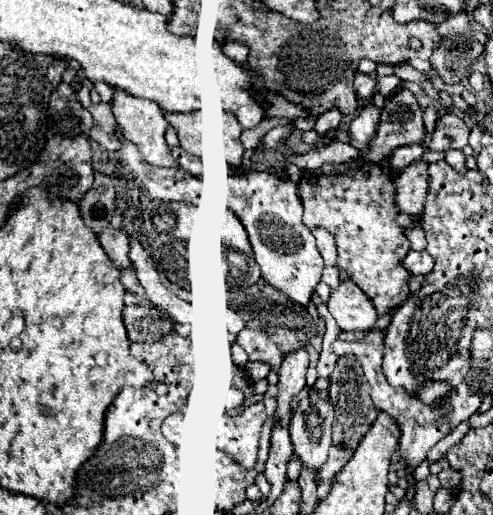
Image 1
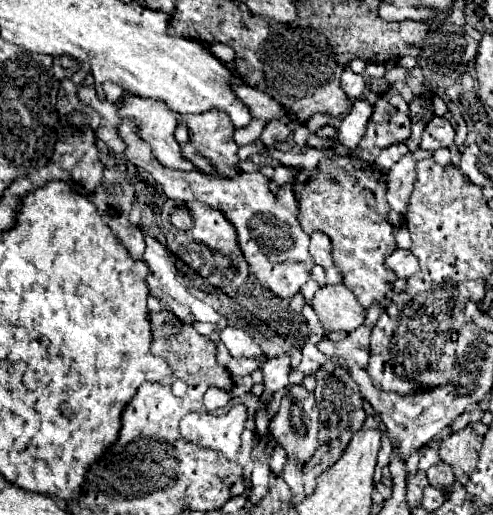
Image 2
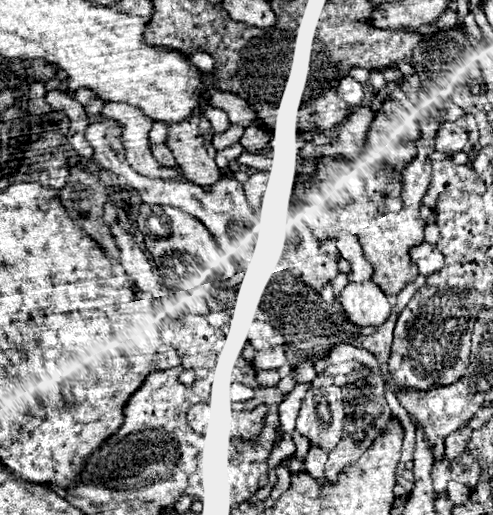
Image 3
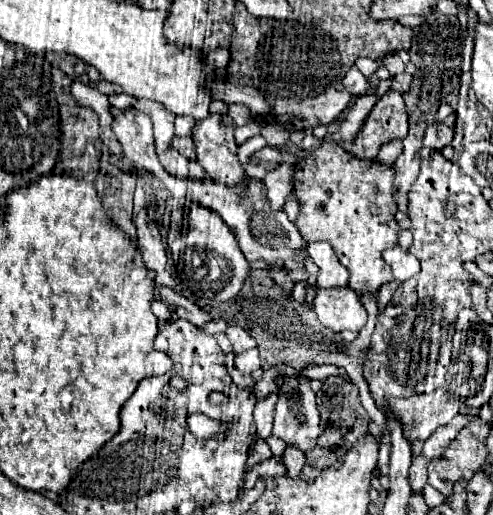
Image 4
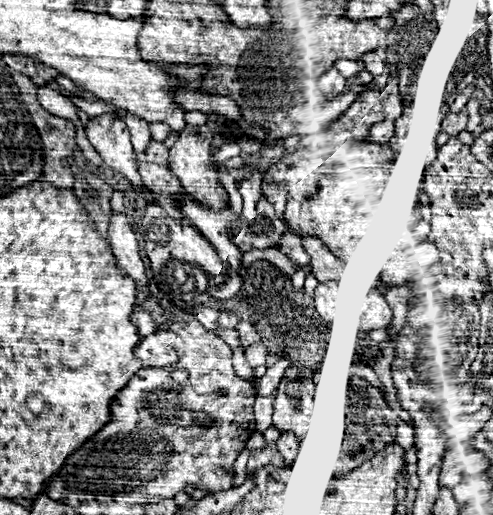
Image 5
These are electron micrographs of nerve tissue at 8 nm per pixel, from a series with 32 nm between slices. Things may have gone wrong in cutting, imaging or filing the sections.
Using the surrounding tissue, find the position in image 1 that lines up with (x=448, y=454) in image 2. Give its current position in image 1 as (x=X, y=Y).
(x=460, y=454)

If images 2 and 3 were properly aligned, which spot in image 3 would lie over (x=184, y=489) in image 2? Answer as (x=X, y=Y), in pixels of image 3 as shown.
(x=185, y=480)

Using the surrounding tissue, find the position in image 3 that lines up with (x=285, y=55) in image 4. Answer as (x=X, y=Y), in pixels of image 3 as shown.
(x=266, y=61)

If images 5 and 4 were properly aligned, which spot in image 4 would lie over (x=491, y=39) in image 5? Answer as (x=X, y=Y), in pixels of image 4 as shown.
(x=473, y=50)

